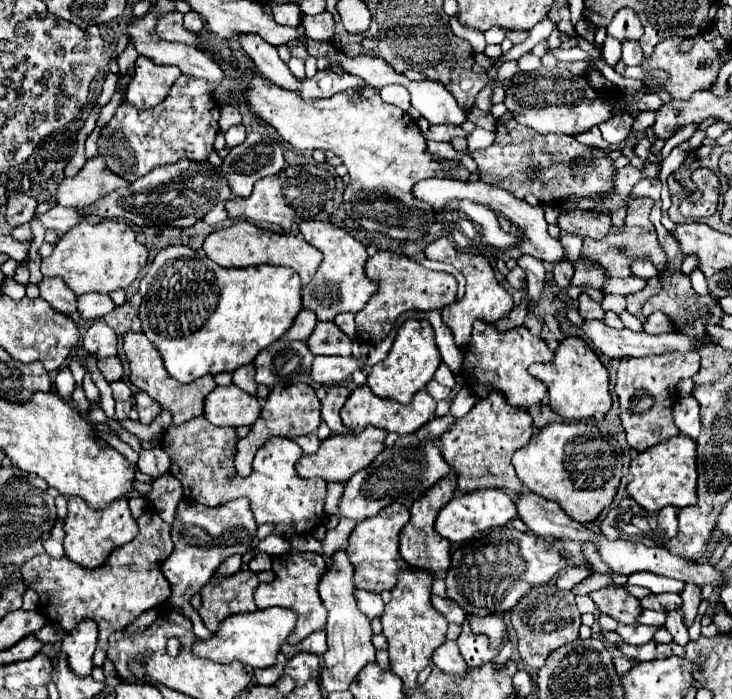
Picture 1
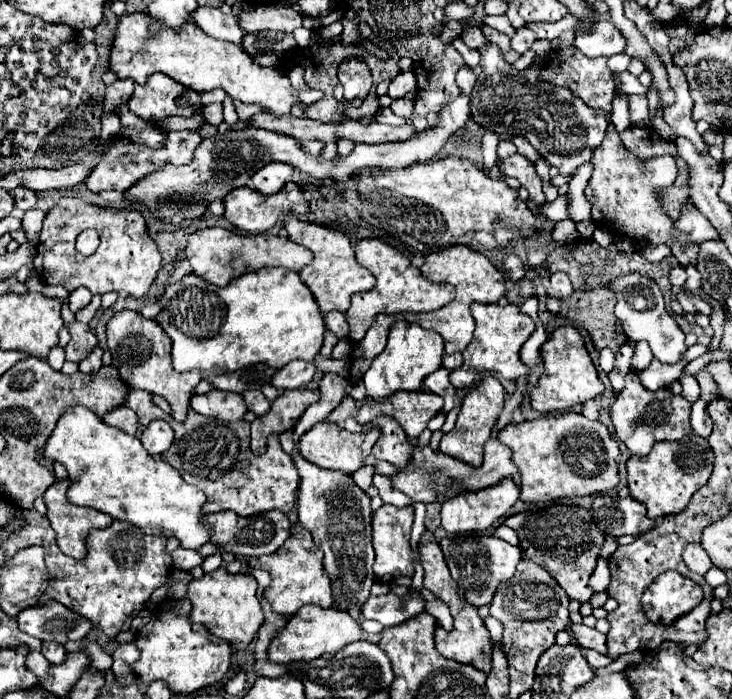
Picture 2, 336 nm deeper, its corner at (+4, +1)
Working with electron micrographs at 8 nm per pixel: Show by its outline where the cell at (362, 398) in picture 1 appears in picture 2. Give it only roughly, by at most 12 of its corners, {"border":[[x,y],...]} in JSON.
{"border":[[398,391],[362,403],[358,421],[386,415],[416,439],[440,413],[434,393]]}

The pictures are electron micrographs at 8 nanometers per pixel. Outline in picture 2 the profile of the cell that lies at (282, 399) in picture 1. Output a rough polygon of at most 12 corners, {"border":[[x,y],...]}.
{"border":[[312,389],[284,391],[252,423],[250,449],[260,455],[268,435],[296,425],[308,405],[318,401]]}

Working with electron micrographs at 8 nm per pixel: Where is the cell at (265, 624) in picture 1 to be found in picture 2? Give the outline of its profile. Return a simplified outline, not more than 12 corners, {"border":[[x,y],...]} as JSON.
{"border":[[304,605],[272,639],[274,663],[312,661],[360,641],[336,607]]}

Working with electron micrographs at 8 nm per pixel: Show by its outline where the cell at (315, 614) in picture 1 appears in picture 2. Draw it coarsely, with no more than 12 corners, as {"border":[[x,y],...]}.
{"border":[[300,523],[274,555],[264,597],[276,613],[334,603],[320,547]]}

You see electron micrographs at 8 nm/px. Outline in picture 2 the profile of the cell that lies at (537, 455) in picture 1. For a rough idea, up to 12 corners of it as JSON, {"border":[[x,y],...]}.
{"border":[[566,411],[510,423],[526,503],[606,495],[618,443]]}

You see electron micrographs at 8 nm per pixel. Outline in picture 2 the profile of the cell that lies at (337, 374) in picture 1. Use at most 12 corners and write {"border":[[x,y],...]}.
{"border":[[292,361],[274,373],[276,389],[308,385],[316,375],[314,363]]}

